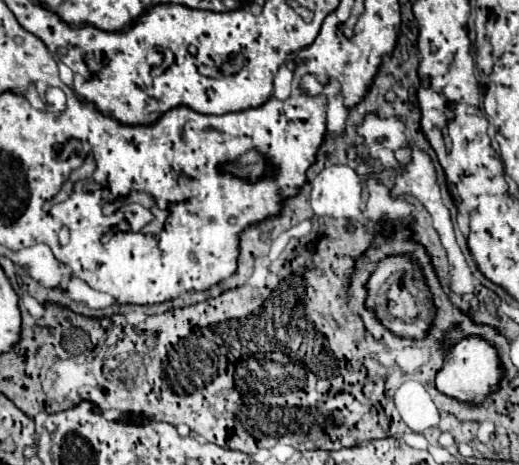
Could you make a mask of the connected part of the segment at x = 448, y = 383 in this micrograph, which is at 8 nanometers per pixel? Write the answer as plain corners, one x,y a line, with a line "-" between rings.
471,337
461,343
457,343
451,353
447,353
443,369
437,373
437,389
449,397
469,401
469,403
481,403
487,393
497,389
499,379
503,377
503,371
497,361
497,353
493,347
489,347
485,341

